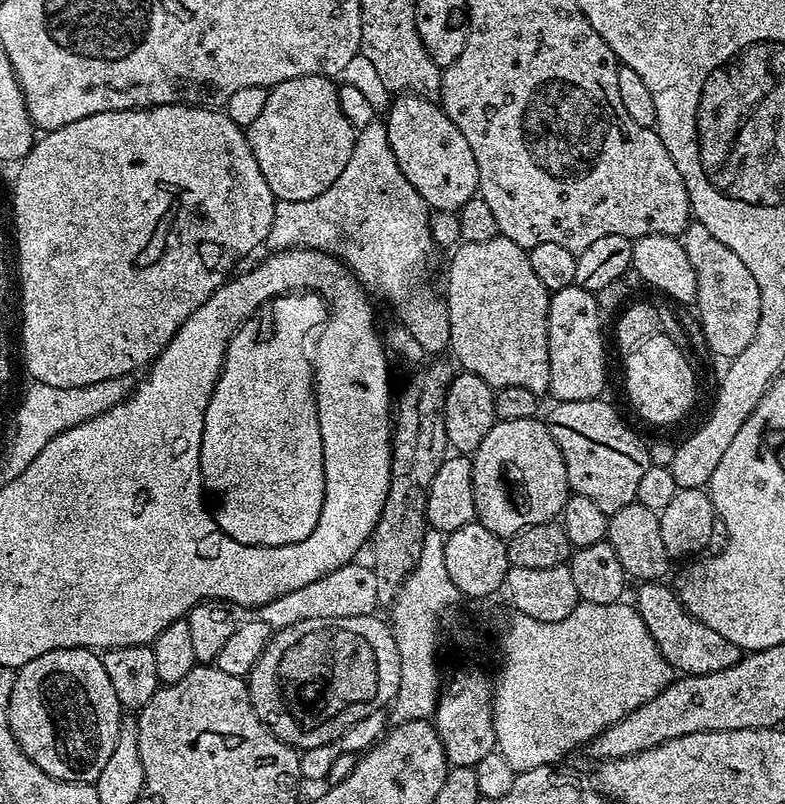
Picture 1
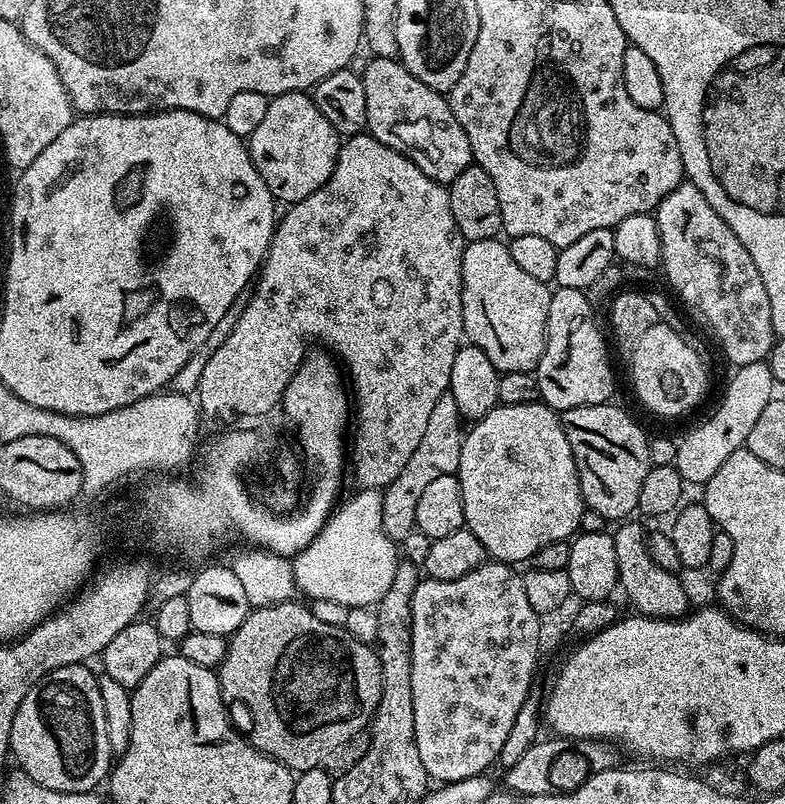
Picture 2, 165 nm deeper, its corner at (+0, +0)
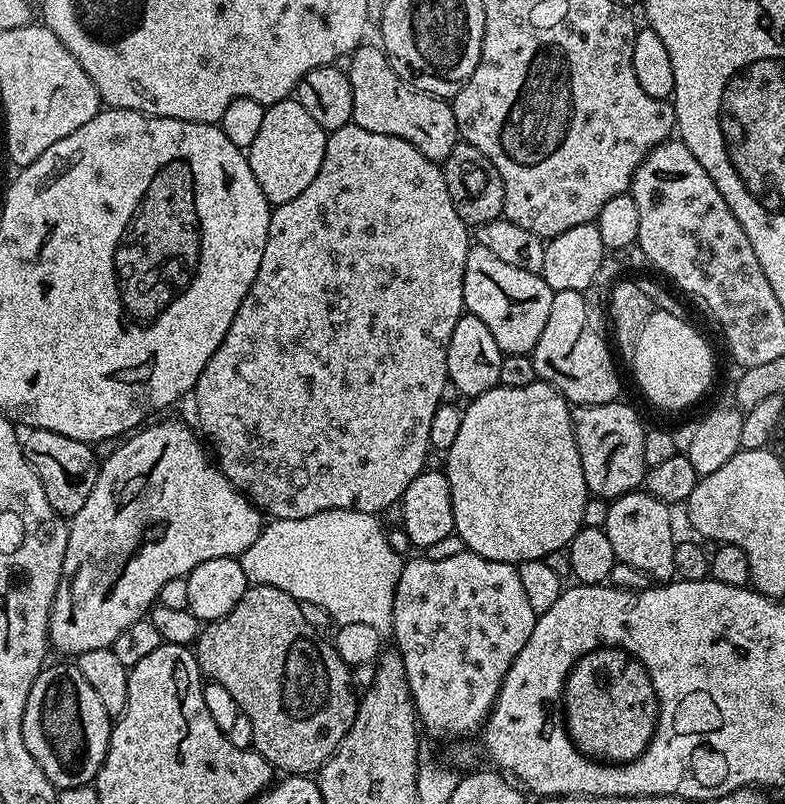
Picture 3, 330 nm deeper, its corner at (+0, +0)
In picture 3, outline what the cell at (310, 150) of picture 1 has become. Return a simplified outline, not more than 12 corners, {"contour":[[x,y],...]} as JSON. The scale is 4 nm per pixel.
{"contour":[[295,98],[265,107],[246,149],[269,205],[298,198],[328,133]]}

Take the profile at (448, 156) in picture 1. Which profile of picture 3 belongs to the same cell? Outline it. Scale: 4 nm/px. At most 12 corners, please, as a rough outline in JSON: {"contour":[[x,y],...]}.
{"contour":[[361,43],[346,64],[352,123],[444,161],[451,103]]}

